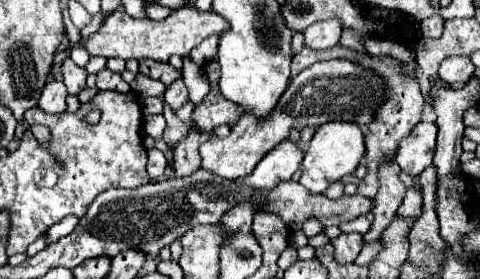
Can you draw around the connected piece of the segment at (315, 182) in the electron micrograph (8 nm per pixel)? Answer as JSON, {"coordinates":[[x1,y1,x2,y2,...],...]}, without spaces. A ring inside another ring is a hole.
{"coordinates":[[327,122,323,126,319,126,315,130,315,136,309,142,309,148,305,152,303,158,303,174,299,178,299,182,315,194,323,194,329,184,337,182,339,178,353,174,355,168,359,166,361,158,365,154,365,142,363,142,363,134,359,130,359,126,351,124,351,122]]}

